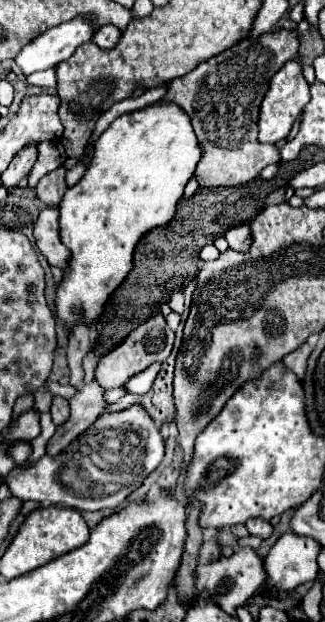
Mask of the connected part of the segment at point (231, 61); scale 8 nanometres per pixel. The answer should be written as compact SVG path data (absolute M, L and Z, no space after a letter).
M280 30L268 32L260 36L258 40L244 38L242 42L224 50L222 54L198 64L190 74L170 82L170 88L164 100L180 104L188 112L188 116L192 116L192 126L204 152L194 174L200 186L208 186L208 188L240 186L240 184L254 180L262 172L264 166L280 162L276 146L258 142L258 108L268 90L270 78L296 54L298 54L298 32L280 32Z

